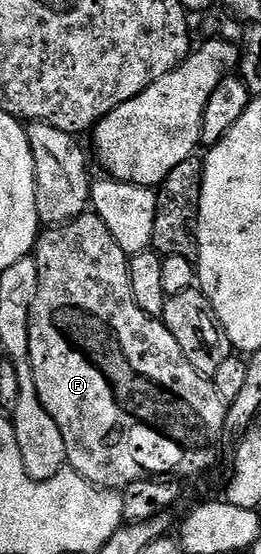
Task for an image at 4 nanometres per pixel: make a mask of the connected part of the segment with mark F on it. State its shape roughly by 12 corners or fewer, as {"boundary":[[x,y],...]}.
{"boundary":[[87,213],[28,325],[69,470],[204,474],[228,405]]}

